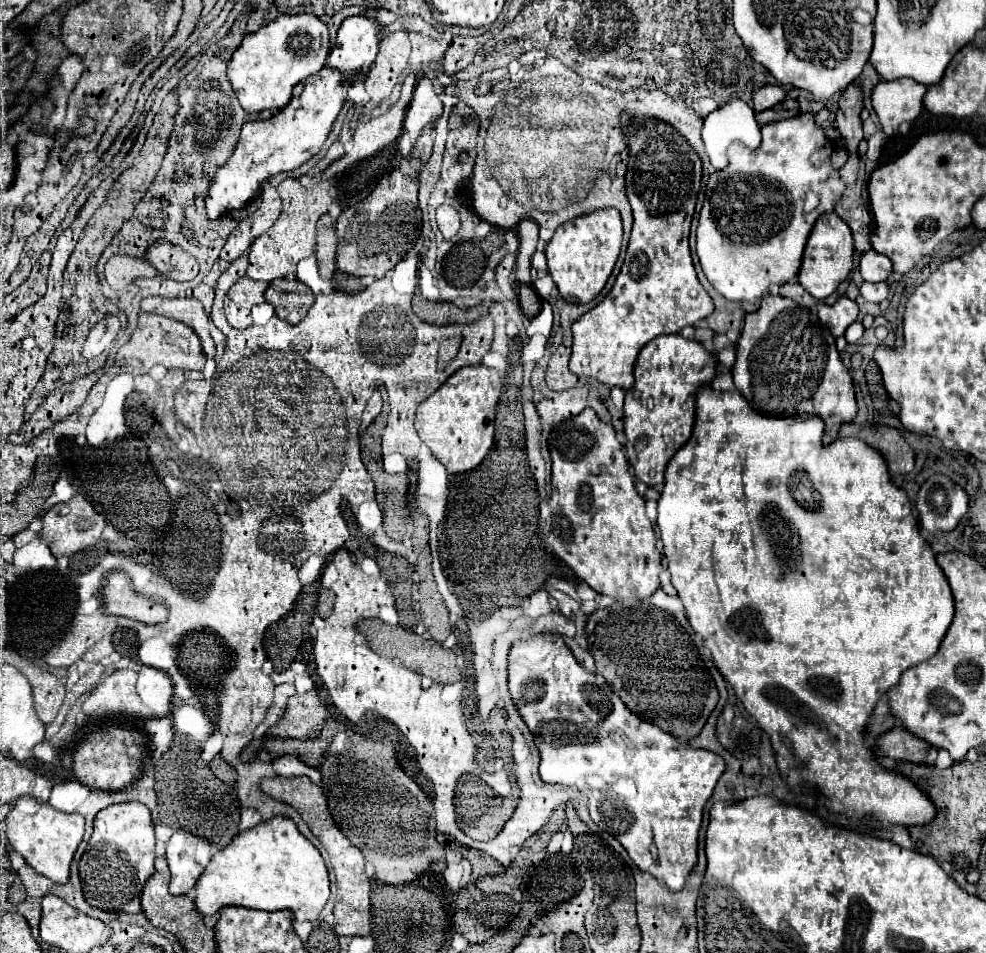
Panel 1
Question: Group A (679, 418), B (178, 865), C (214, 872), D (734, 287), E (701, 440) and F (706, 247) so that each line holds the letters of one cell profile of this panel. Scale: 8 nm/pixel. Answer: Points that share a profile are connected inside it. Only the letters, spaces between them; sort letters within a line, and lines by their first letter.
A
B
C
D F
E

